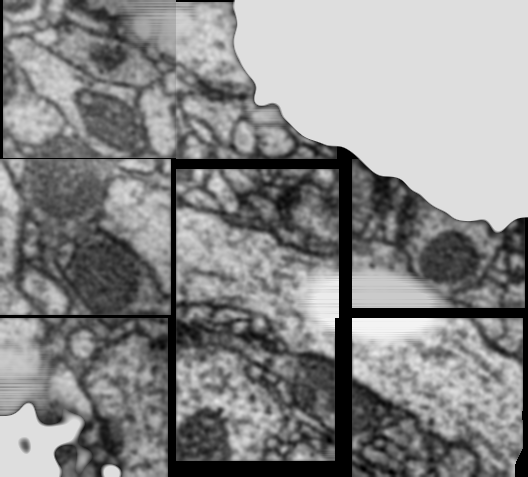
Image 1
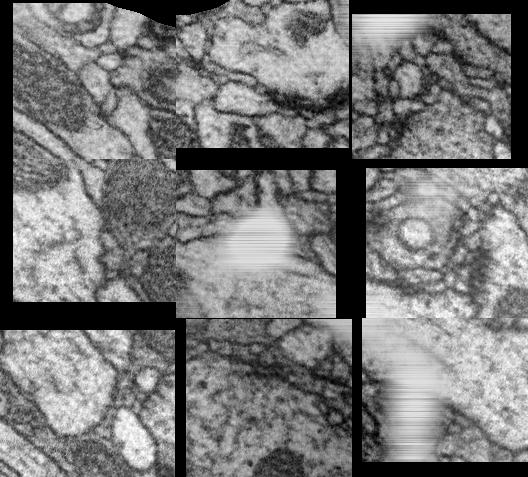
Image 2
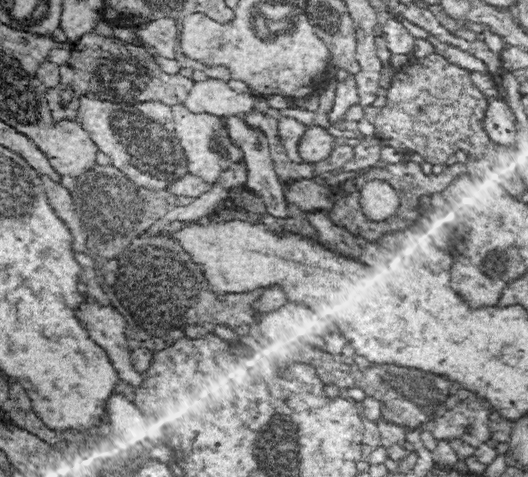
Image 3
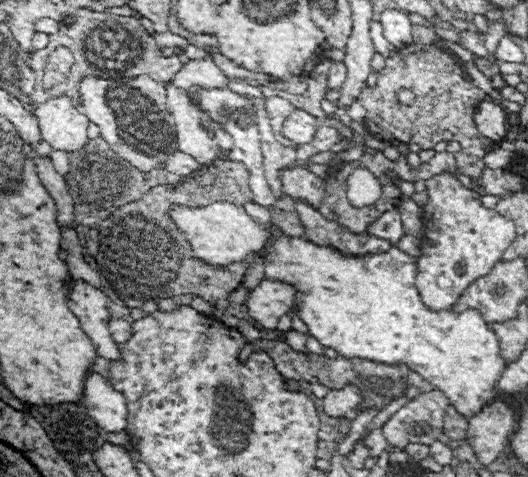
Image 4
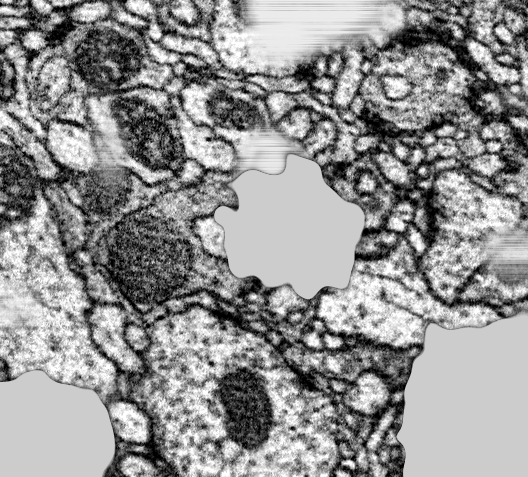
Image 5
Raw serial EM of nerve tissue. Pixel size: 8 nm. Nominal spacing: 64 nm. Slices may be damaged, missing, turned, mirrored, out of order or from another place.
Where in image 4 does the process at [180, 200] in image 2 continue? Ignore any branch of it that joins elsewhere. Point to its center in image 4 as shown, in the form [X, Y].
[181, 164]

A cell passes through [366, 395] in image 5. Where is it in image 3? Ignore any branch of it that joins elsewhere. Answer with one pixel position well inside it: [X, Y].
[372, 409]

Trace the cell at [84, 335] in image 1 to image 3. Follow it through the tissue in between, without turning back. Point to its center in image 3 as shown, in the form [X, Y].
[141, 359]

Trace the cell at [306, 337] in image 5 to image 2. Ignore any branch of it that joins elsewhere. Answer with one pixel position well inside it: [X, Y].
[341, 371]

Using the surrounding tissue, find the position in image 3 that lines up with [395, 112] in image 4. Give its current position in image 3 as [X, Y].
[407, 126]

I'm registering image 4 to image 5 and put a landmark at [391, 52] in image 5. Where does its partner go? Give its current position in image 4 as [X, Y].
[396, 63]

